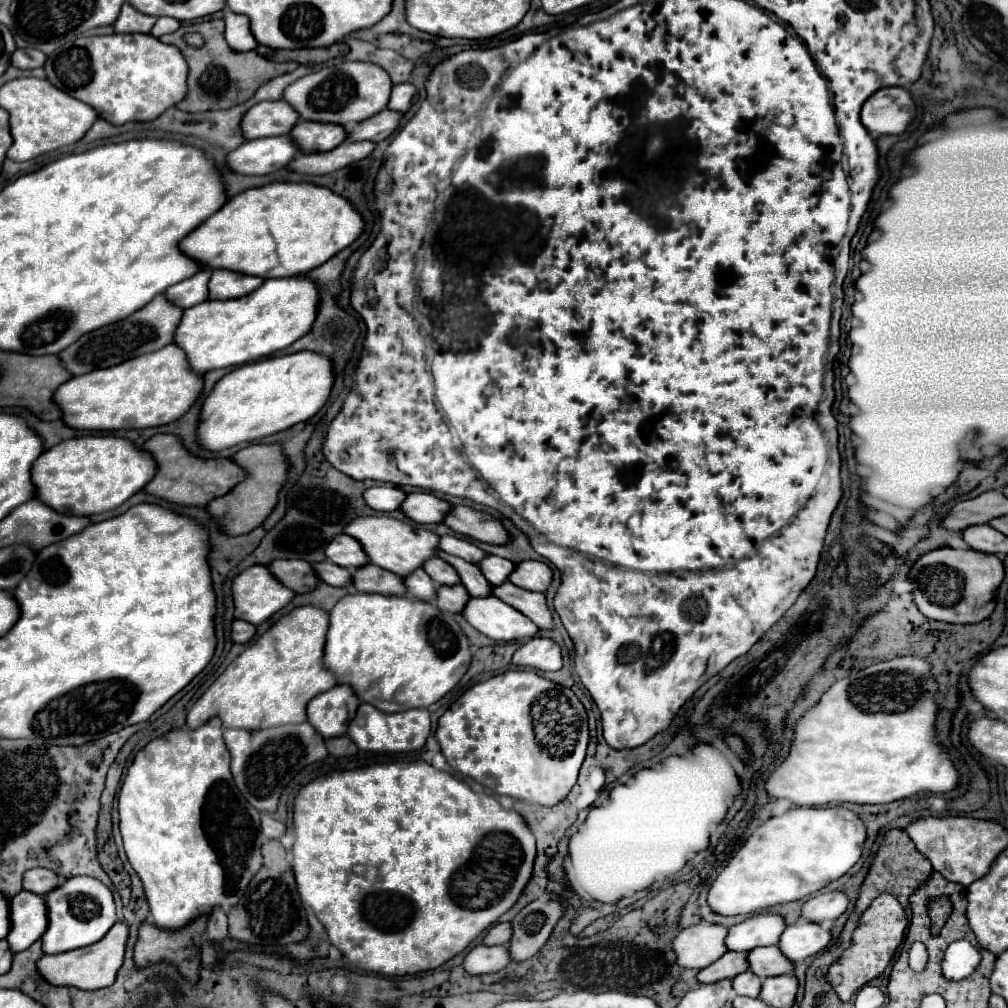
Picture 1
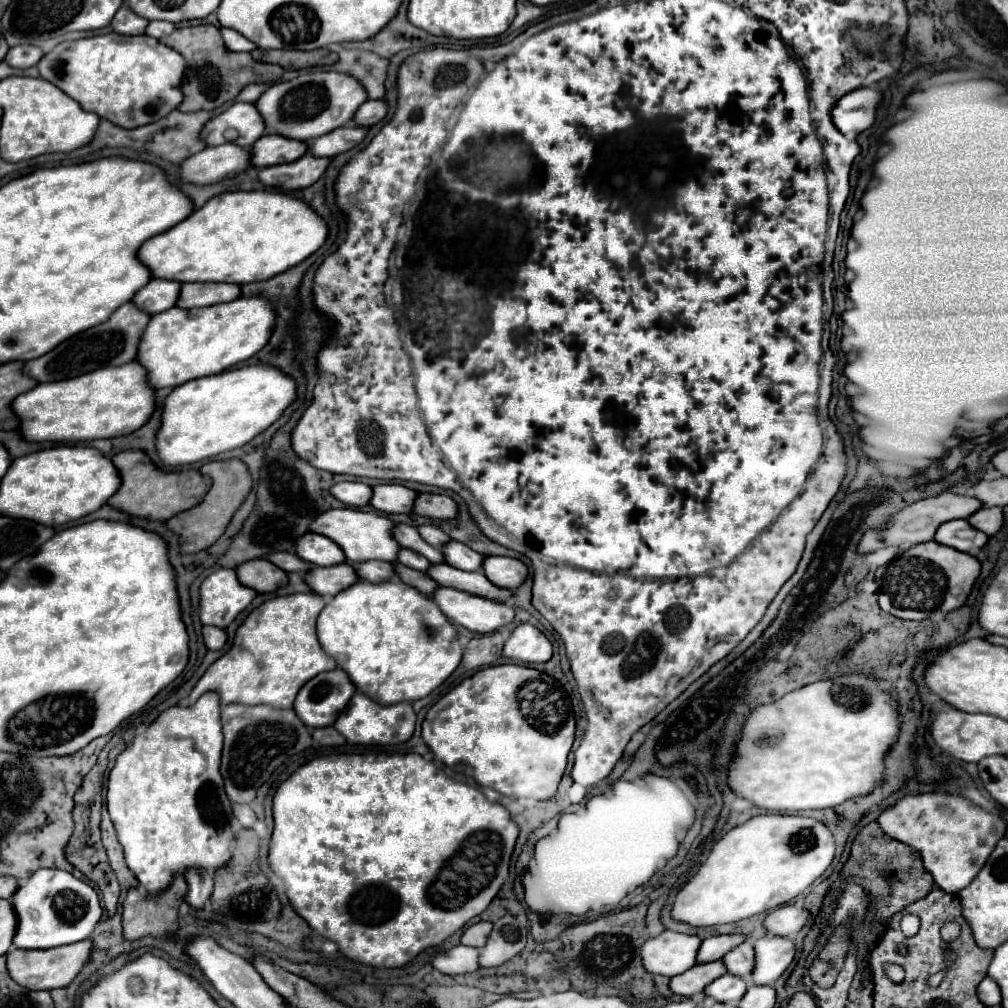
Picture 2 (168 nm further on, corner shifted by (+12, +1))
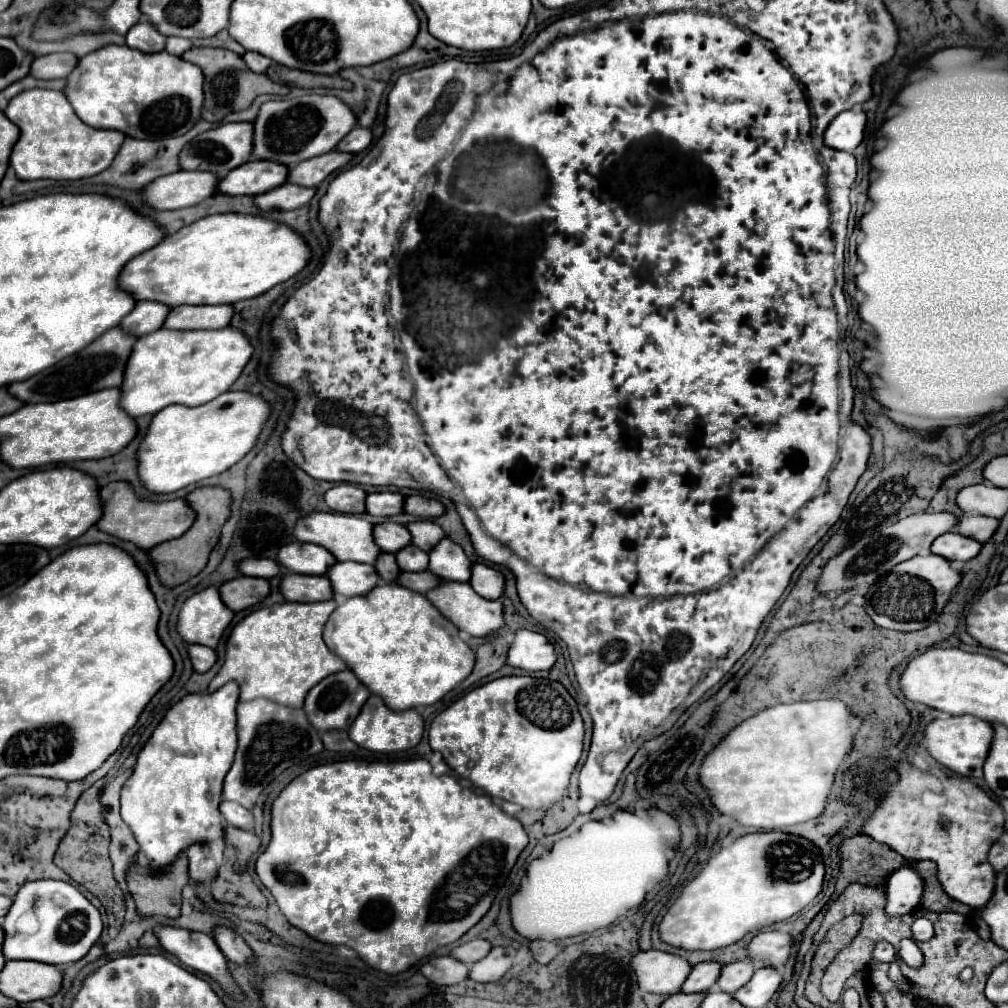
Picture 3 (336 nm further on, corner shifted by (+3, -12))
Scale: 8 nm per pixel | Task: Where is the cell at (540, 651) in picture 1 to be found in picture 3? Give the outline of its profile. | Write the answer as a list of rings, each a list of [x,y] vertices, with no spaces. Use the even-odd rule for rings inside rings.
[[[518,630],[508,650],[508,664],[528,672],[550,670],[556,662],[554,646],[544,634],[532,630]]]

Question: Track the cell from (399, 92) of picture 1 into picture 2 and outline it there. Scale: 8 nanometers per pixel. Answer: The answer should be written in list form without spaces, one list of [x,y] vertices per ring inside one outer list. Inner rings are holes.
[[[365,101],[355,117],[353,117],[353,123],[359,125],[359,127],[371,127],[375,123],[379,123],[387,113],[387,105],[383,101]]]

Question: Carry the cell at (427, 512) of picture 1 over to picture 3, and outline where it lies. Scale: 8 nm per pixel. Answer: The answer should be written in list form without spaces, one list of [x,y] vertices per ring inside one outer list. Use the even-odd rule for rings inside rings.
[[[374,492],[366,498],[366,512],[372,516],[396,516],[404,512],[404,498],[396,492]]]

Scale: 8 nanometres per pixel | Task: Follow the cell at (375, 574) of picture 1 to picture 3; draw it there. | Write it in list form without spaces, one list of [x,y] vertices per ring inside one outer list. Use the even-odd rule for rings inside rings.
[[[288,572],[282,578],[282,594],[290,602],[326,602],[334,600],[334,588],[326,576],[302,576]]]

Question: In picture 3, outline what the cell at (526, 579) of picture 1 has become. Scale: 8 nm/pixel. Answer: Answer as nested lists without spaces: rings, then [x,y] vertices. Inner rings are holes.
[[[474,564],[470,586],[474,586],[474,590],[478,590],[478,594],[484,598],[500,600],[506,590],[506,578],[502,572],[490,568],[488,564]]]

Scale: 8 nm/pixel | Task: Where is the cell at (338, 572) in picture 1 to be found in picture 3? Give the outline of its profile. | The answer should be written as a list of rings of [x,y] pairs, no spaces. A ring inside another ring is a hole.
[[[248,558],[246,562],[242,562],[242,574],[258,576],[258,578],[282,576],[280,564],[276,560],[268,560],[268,558]]]

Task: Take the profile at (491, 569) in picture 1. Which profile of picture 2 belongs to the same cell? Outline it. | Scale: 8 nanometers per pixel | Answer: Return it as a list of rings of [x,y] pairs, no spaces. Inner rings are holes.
[[[449,541],[441,547],[441,553],[445,557],[445,563],[451,567],[457,567],[461,571],[479,571],[483,563],[483,555],[469,549],[467,545],[459,541]]]

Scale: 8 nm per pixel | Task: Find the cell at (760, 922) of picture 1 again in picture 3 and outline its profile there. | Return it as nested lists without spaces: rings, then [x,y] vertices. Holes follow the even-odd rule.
[[[700,962],[692,968],[688,980],[682,986],[682,992],[708,992],[720,978],[722,964],[720,962]]]

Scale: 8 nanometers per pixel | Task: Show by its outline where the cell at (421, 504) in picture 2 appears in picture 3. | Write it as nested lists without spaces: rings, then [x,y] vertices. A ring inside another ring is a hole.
[[[410,496],[410,498],[406,498],[404,510],[408,514],[412,514],[414,518],[420,518],[420,520],[438,518],[438,516],[442,516],[446,512],[444,510],[444,504],[440,504],[438,500],[424,498],[424,496]]]

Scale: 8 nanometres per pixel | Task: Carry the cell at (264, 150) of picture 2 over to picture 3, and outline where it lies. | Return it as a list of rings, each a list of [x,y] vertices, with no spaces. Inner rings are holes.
[[[250,160],[238,170],[232,170],[224,176],[218,192],[228,196],[256,196],[274,186],[280,186],[288,178],[286,164],[270,162],[270,160]]]

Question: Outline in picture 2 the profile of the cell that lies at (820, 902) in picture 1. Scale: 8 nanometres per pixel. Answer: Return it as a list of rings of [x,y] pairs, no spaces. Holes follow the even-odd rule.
[[[781,905],[777,909],[773,909],[765,921],[763,927],[769,935],[777,935],[777,937],[795,937],[803,925],[809,919],[809,911],[805,911],[803,907],[797,905]]]

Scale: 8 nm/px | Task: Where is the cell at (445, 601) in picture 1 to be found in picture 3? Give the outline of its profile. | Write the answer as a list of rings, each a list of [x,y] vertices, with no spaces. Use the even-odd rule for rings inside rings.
[[[384,552],[382,558],[378,558],[378,562],[376,562],[376,570],[378,570],[382,582],[386,582],[386,584],[394,584],[398,580],[398,576],[400,576],[400,570],[398,570],[398,564],[394,560],[394,554]]]

